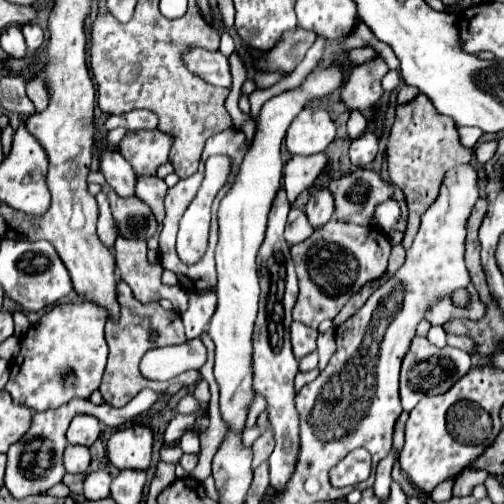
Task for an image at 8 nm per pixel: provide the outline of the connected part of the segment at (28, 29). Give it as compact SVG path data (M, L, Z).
M36 22L24 24L24 26L22 26L22 34L24 34L24 38L26 38L26 44L28 44L28 50L30 50L30 52L36 52L36 50L44 44L44 40L46 40L44 30L42 30Z

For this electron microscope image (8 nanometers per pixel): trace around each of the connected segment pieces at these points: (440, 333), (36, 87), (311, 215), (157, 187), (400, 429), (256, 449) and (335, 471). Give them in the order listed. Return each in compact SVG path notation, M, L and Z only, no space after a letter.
M432 326L426 336L434 346L446 346L446 332L442 326Z
M38 78L28 80L28 84L26 84L26 94L28 94L28 98L34 102L34 106L36 106L38 112L42 112L42 110L48 106L48 92L46 92L42 80L38 80Z
M326 188L310 196L306 204L306 216L312 228L320 228L322 224L326 224L332 218L332 214L334 214L334 198Z
M136 176L136 196L144 200L154 216L162 222L164 220L164 196L166 196L166 182L158 176Z
M402 412L400 418L398 418L398 422L396 422L396 430L394 430L393 447L398 452L402 450L402 444L404 444L404 424L406 424L406 418L408 418L408 414Z
M268 430L262 436L258 436L256 442L252 444L252 454L254 454L252 468L258 468L262 462L266 462L272 450L274 450L274 436L272 436L272 430Z
M364 448L352 450L330 470L330 484L336 488L354 486L370 476L370 452Z

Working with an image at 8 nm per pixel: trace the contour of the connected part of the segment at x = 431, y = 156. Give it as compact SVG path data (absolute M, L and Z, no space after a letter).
M419 93L412 102L396 106L396 120L390 130L386 158L392 184L402 188L406 196L408 224L402 242L404 246L412 244L420 226L420 216L437 199L448 169L453 168L459 160L463 160L463 164L469 163L473 154L472 148L464 148L460 144L454 120L434 112L434 106L426 95Z

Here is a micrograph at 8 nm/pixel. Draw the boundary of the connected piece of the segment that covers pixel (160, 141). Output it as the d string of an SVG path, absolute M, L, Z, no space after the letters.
M150 130L150 132L128 132L120 142L120 154L130 162L136 174L156 174L156 168L168 162L172 136Z

